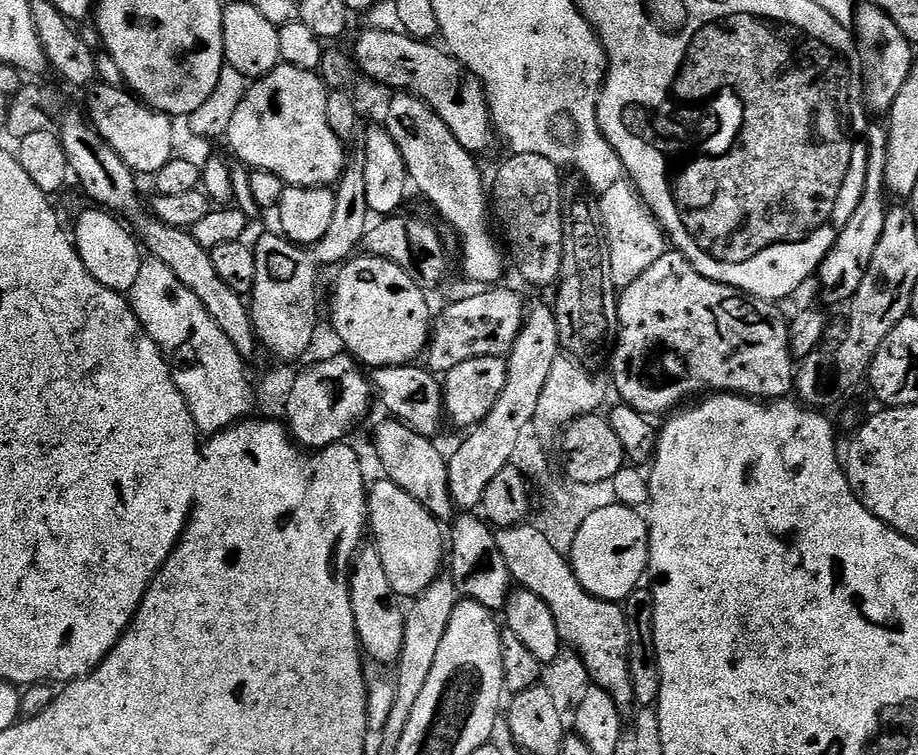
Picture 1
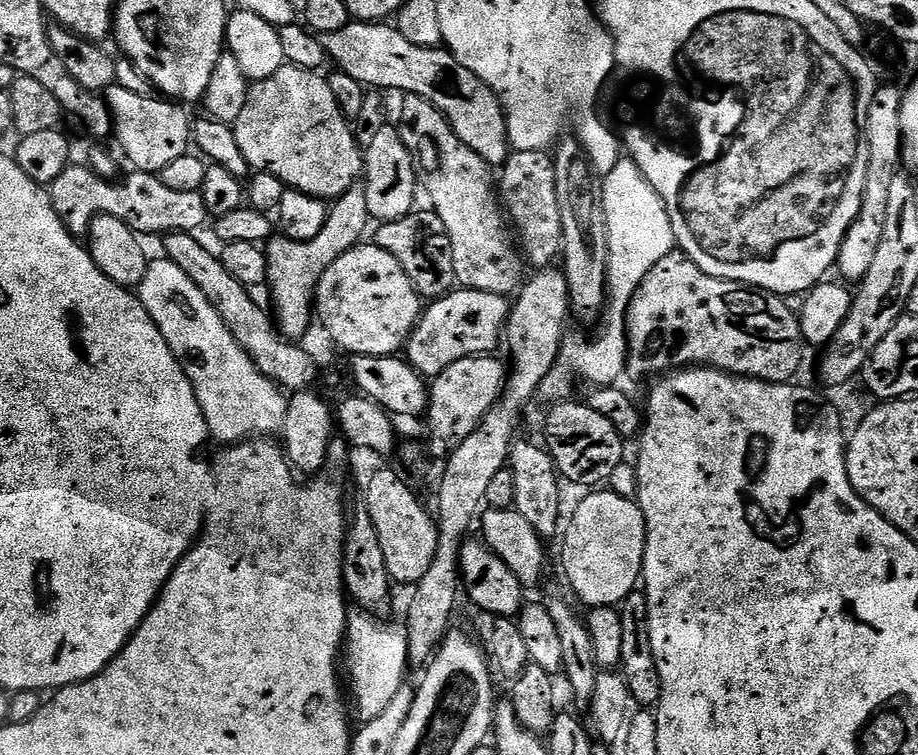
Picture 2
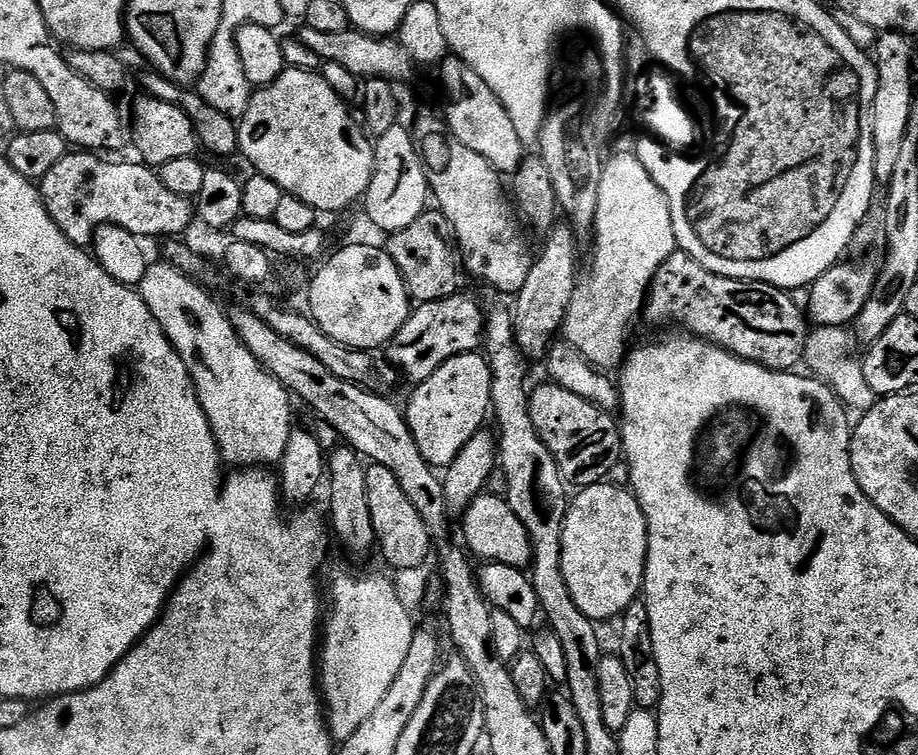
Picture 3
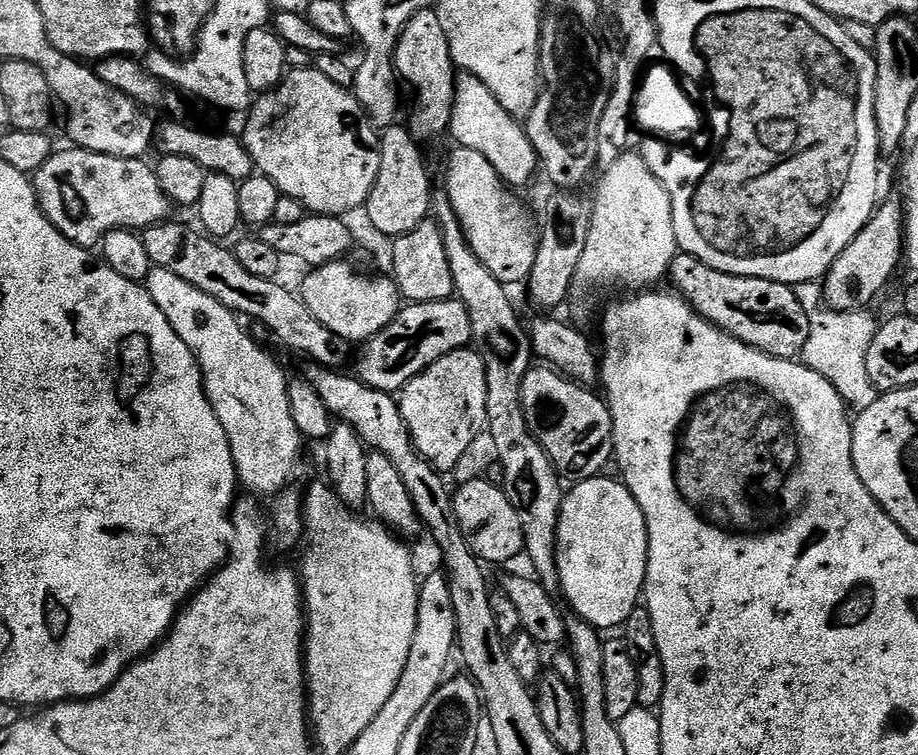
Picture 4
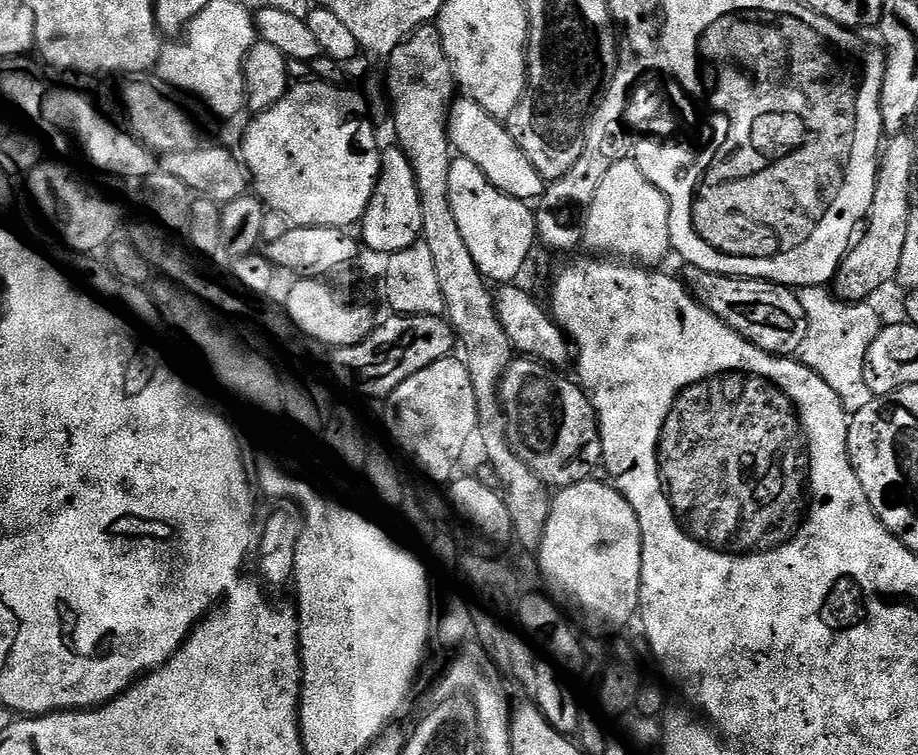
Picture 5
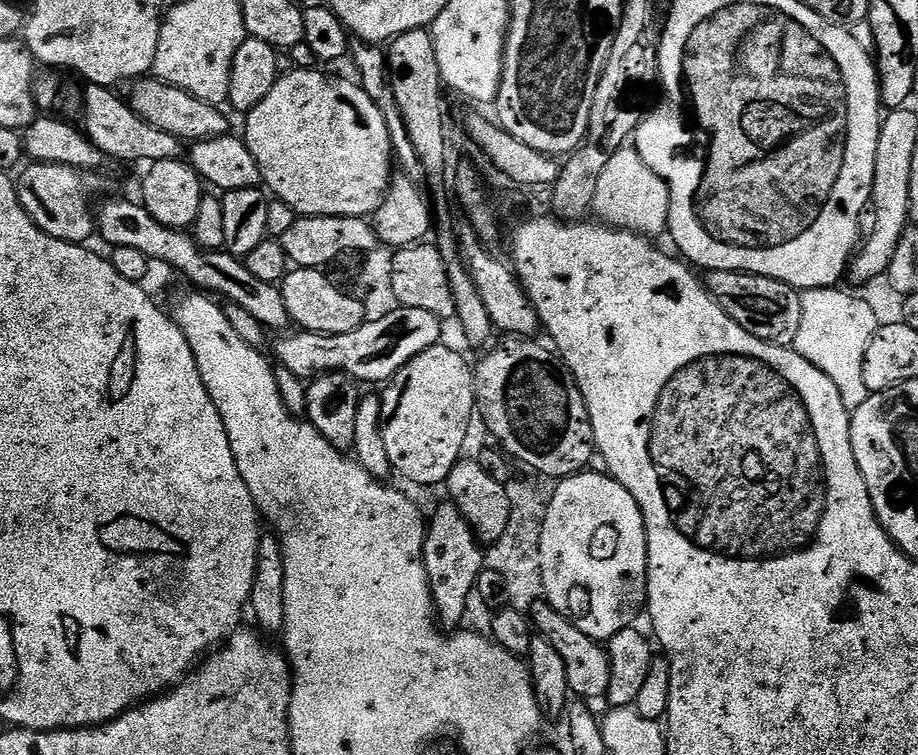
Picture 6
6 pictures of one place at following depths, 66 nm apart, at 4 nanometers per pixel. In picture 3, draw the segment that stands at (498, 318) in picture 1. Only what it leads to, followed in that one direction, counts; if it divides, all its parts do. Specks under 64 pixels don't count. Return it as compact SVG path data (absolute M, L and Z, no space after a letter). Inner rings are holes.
M463 294L447 296L445 300L435 300L429 304L421 303L413 307L412 314L402 326L402 330L398 330L398 334L394 334L394 338L386 345L387 359L393 368L399 370L403 375L405 372L412 382L430 378L430 374L434 374L434 370L438 370L438 366L442 366L450 358L477 351L483 345L485 319L485 309L483 307L480 309L479 302Z

